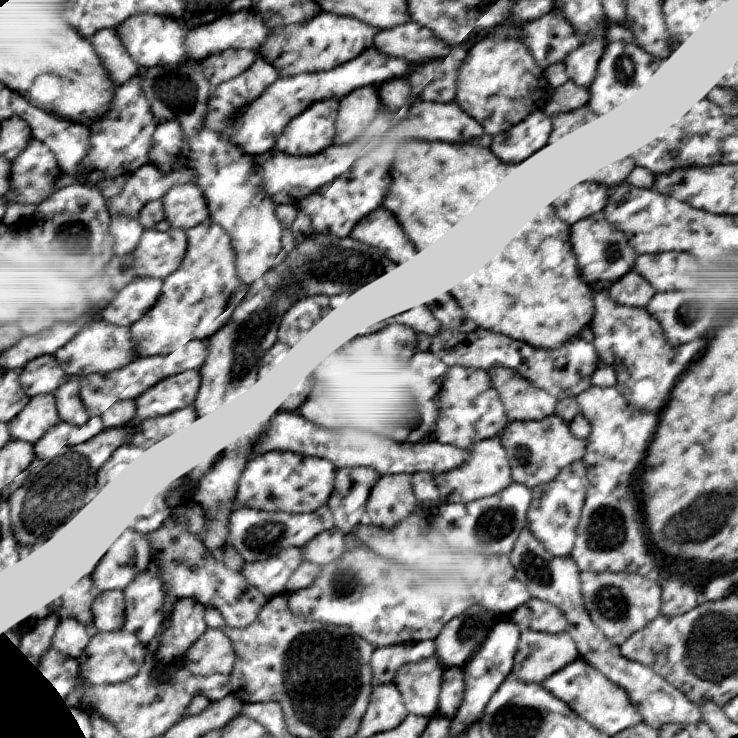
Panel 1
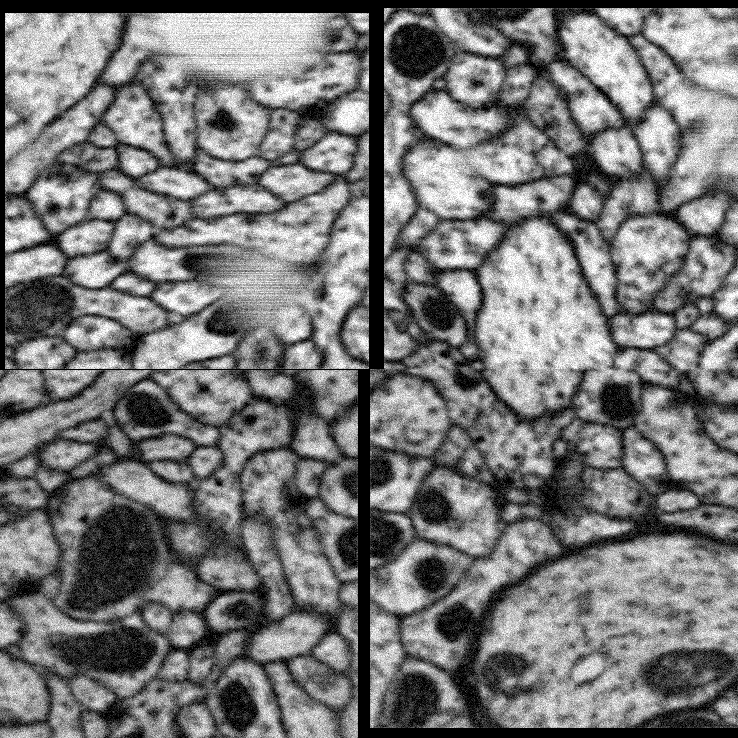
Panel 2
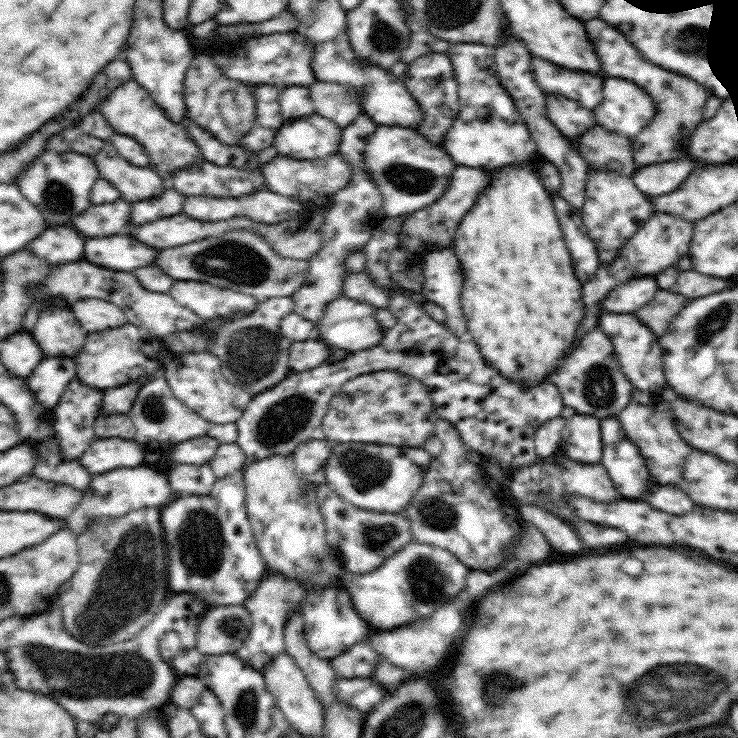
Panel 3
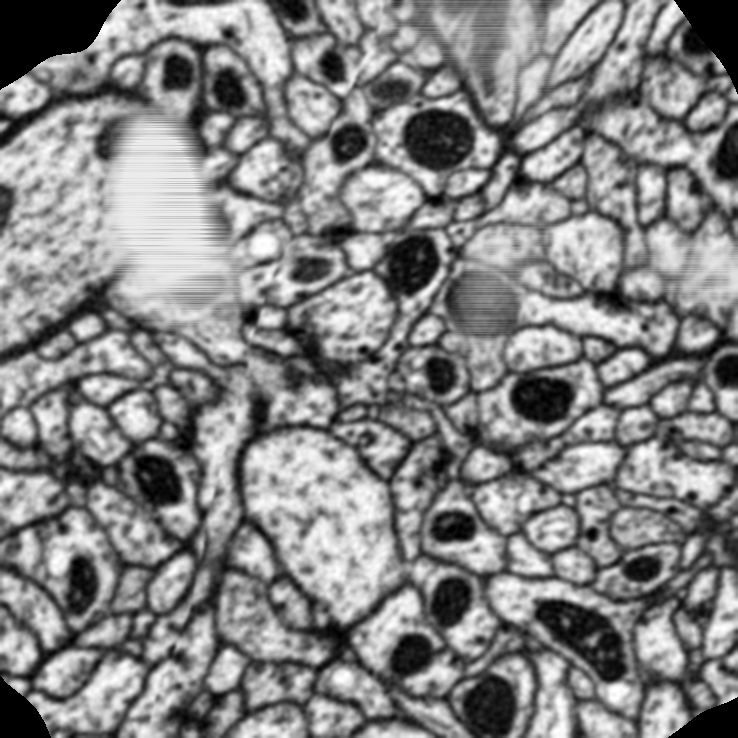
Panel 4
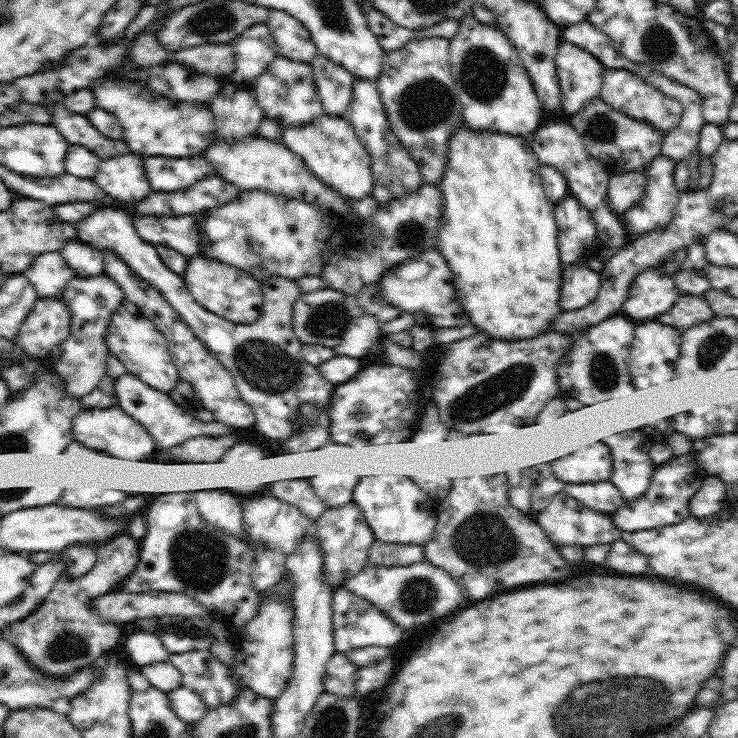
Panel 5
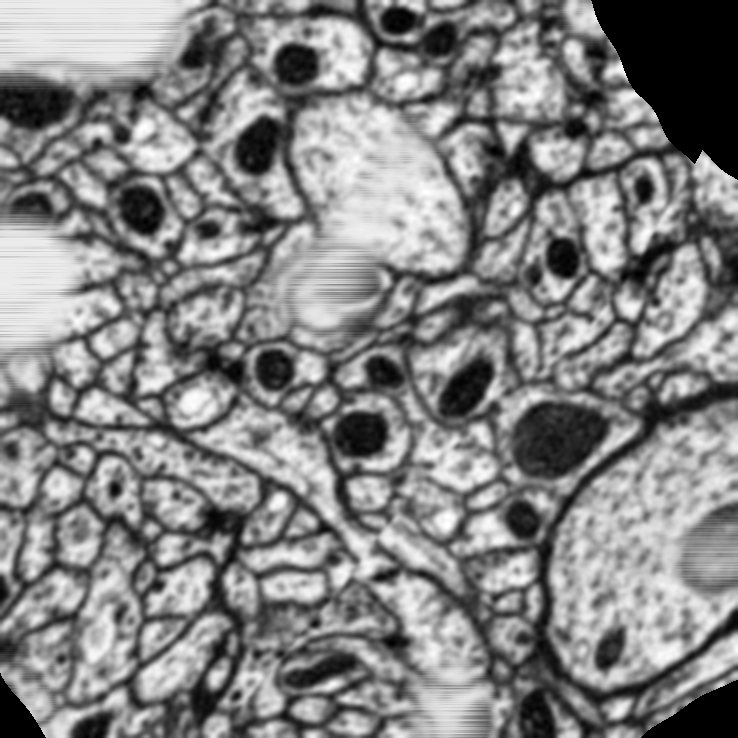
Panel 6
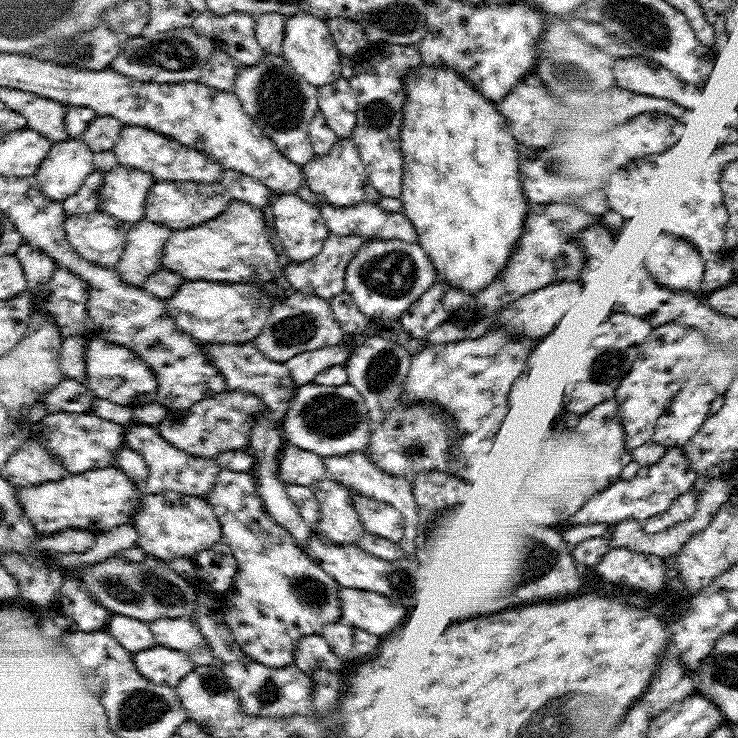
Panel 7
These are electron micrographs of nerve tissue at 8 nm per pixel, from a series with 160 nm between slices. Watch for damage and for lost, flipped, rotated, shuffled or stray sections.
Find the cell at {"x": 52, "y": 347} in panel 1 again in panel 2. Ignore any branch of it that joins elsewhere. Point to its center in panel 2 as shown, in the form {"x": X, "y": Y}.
{"x": 186, "y": 186}

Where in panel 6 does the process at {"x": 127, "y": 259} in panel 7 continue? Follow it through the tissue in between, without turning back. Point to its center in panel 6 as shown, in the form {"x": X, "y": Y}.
{"x": 116, "y": 378}

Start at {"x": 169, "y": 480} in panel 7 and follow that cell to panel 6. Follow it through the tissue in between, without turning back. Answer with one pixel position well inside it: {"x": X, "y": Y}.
{"x": 308, "y": 553}

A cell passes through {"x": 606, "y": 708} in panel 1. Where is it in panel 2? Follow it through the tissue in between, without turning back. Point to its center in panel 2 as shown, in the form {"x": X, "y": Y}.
{"x": 313, "y": 731}

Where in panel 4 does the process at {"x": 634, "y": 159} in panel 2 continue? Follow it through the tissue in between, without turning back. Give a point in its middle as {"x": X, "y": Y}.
{"x": 348, "y": 682}

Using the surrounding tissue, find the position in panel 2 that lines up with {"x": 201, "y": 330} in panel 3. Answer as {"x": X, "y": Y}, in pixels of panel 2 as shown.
{"x": 200, "y": 334}

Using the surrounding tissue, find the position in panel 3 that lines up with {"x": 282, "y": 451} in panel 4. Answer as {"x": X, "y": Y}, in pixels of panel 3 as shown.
{"x": 513, "y": 325}

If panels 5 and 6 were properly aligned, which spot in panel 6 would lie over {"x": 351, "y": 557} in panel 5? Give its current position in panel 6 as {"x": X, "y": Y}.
{"x": 445, "y": 525}

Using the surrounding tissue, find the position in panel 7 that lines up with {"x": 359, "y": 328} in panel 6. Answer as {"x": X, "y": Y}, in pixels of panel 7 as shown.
{"x": 390, "y": 325}

